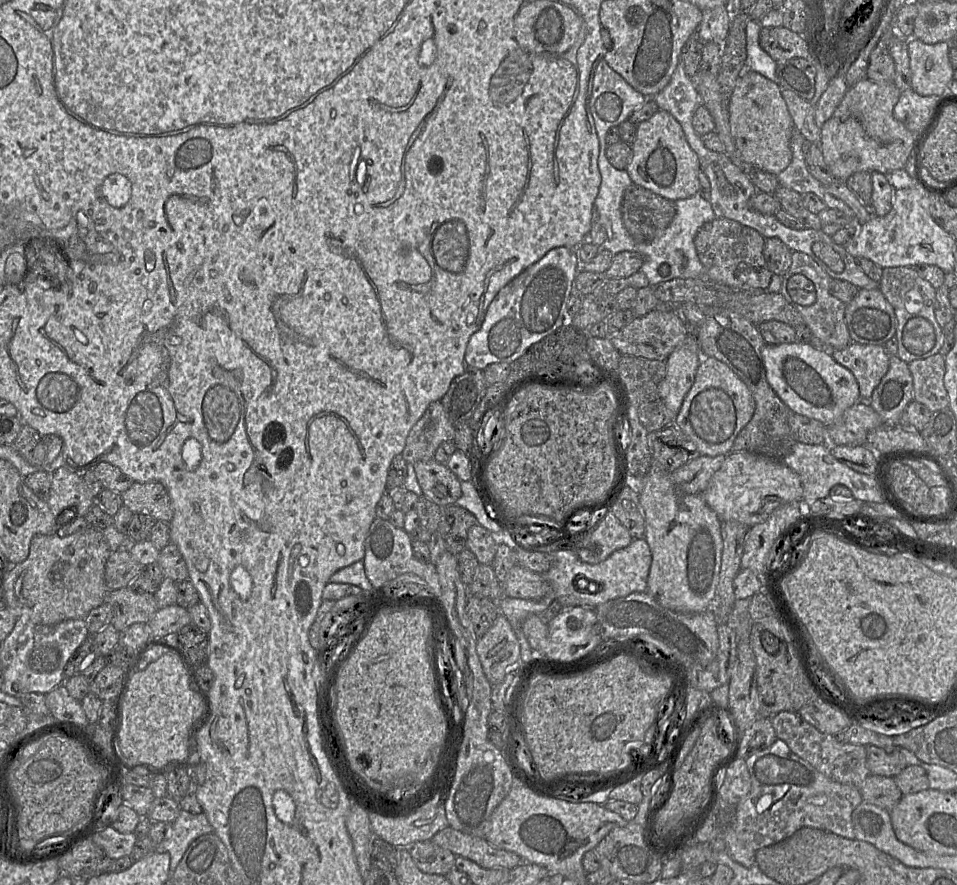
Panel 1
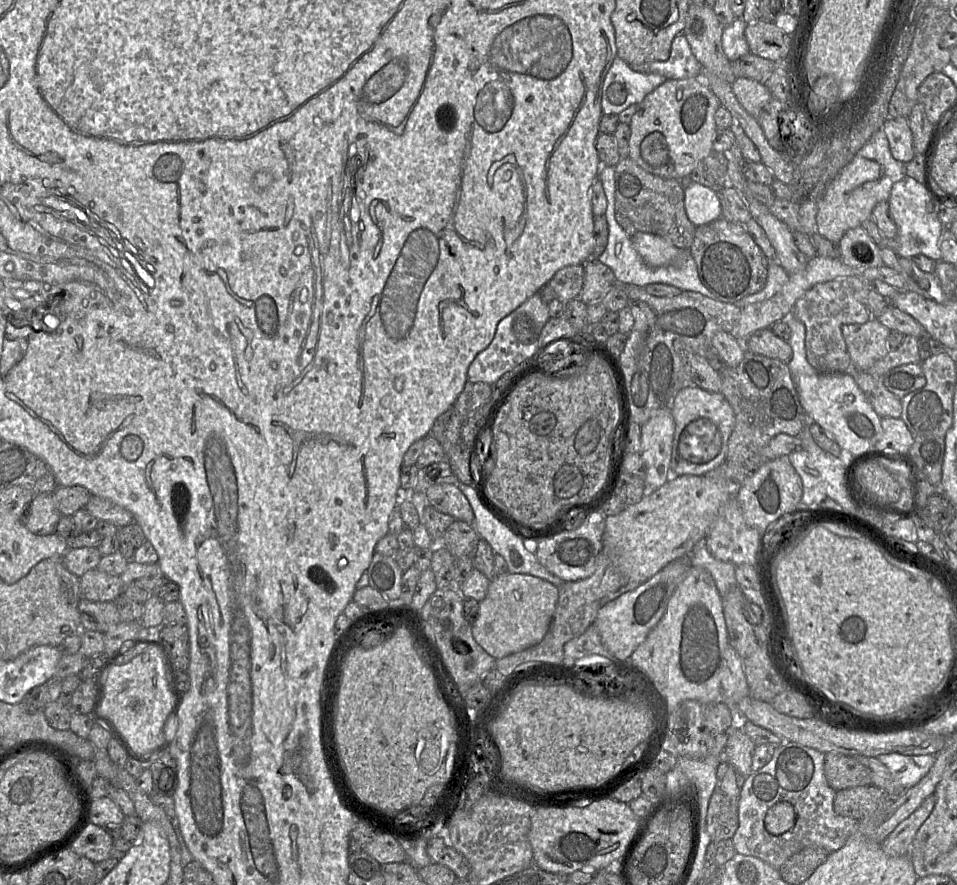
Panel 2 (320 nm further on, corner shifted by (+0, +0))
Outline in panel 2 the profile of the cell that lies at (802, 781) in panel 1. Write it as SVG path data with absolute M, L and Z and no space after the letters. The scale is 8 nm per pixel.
M783 742L775 747L771 760L762 768L753 771L746 778L741 779L741 789L738 797L738 828L732 837L733 845L737 853L746 856L759 858L772 867L779 869L791 856L808 847L820 847L828 852L834 852L842 848L847 840L858 829L858 820L850 817L843 817L834 811L833 803L836 791L833 790L824 773L825 754L811 747L796 742Z

